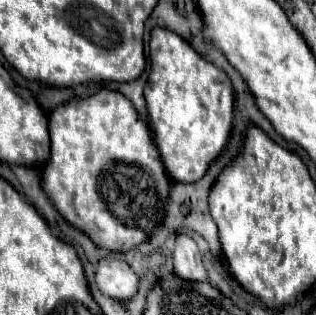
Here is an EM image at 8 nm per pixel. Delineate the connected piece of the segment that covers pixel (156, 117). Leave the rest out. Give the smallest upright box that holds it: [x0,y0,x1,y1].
[144,28,234,182]

